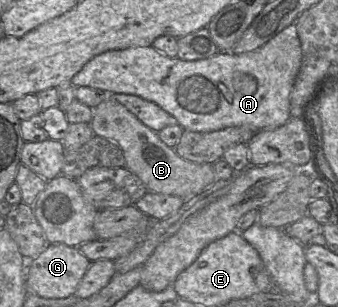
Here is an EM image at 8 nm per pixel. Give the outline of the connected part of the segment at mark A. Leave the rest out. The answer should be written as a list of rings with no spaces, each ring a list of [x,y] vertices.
[[[293,23],[254,51],[242,54],[219,51],[210,58],[196,61],[170,58],[153,46],[106,51],[88,61],[73,76],[71,83],[74,87],[91,87],[108,94],[136,95],[154,102],[175,117],[184,130],[211,132],[227,127],[248,126],[260,131],[280,127],[291,118],[291,91],[301,63],[301,43]]]

